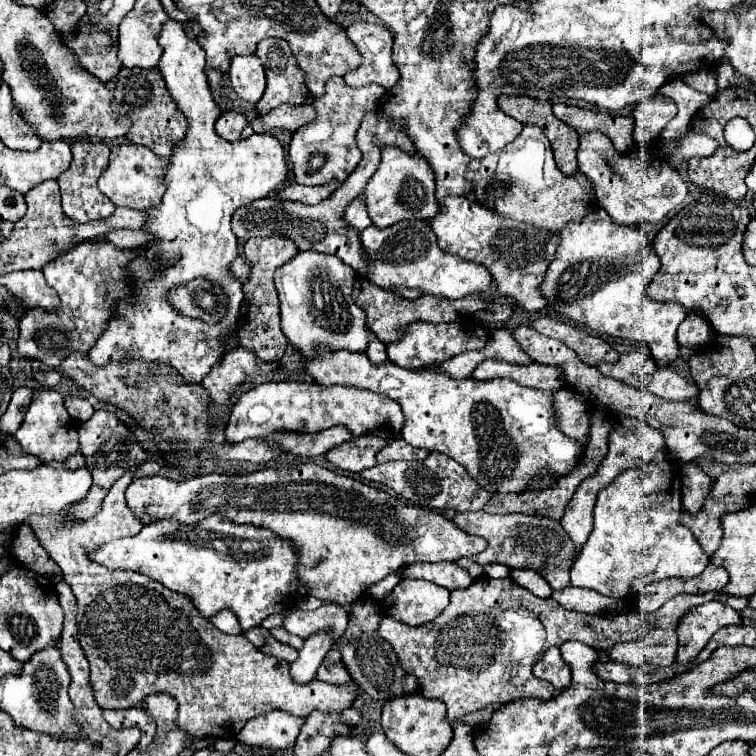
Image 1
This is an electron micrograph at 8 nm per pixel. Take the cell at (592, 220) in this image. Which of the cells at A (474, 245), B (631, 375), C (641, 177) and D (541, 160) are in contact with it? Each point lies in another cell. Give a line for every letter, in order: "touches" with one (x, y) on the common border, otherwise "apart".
A: touches (545, 271)
B: touches (654, 359)
C: touches (613, 220)
D: touches (577, 221)

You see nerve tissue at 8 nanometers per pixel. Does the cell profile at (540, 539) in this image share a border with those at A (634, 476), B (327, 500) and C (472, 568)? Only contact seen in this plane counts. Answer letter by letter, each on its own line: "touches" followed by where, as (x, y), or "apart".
A: touches (570, 569)
B: touches (473, 535)
C: touches (477, 562)

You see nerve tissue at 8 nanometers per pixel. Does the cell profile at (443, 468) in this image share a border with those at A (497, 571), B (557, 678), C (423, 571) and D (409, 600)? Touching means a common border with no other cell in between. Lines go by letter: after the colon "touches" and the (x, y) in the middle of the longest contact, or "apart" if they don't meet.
A: apart
B: apart
C: apart
D: apart

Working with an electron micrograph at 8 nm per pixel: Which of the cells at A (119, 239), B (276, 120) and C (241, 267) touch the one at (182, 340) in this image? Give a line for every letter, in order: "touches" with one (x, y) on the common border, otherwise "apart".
A: touches (148, 241)
B: touches (262, 133)
C: touches (232, 271)

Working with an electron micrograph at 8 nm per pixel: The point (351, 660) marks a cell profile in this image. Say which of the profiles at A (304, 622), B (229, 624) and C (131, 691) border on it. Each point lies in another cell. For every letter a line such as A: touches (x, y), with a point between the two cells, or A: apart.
A: touches (343, 637)
B: apart
C: touches (357, 686)

